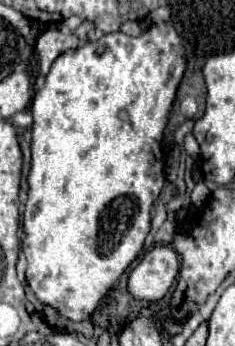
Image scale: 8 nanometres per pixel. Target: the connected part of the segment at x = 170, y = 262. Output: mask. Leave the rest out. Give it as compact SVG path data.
M156 245L144 253L128 277L128 293L134 299L162 299L178 273L176 253L166 245Z

